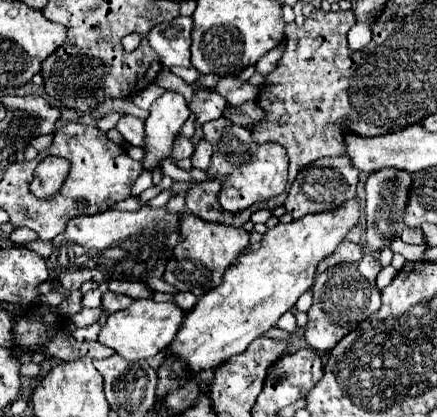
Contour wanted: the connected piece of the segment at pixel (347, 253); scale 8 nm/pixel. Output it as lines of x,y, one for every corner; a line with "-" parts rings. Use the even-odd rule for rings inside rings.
343,240
341,246
333,254
329,254
325,260
319,262
317,272
325,272
329,266
335,266
339,262
355,262
355,260
361,258
361,254
363,254
363,250
361,250
359,244
353,244
353,242

